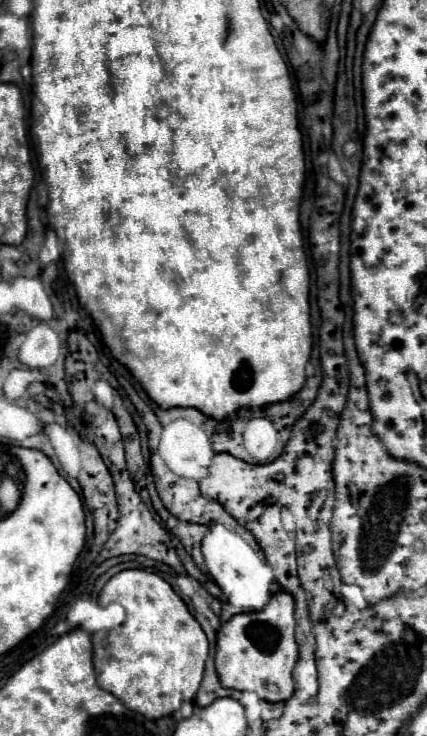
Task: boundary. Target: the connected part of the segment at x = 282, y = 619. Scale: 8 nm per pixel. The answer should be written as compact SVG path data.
M287 591L275 593L261 611L231 617L217 631L215 667L221 685L235 691L255 691L269 703L287 701L293 695L295 687L291 673L297 657L299 647L295 641L293 595Z

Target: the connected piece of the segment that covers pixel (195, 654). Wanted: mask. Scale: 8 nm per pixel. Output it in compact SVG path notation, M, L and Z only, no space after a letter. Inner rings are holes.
M127 569L113 575L99 593L99 605L109 603L123 605L127 617L119 627L93 635L99 687L147 719L173 715L183 701L193 701L203 679L209 645L183 599L159 575Z

